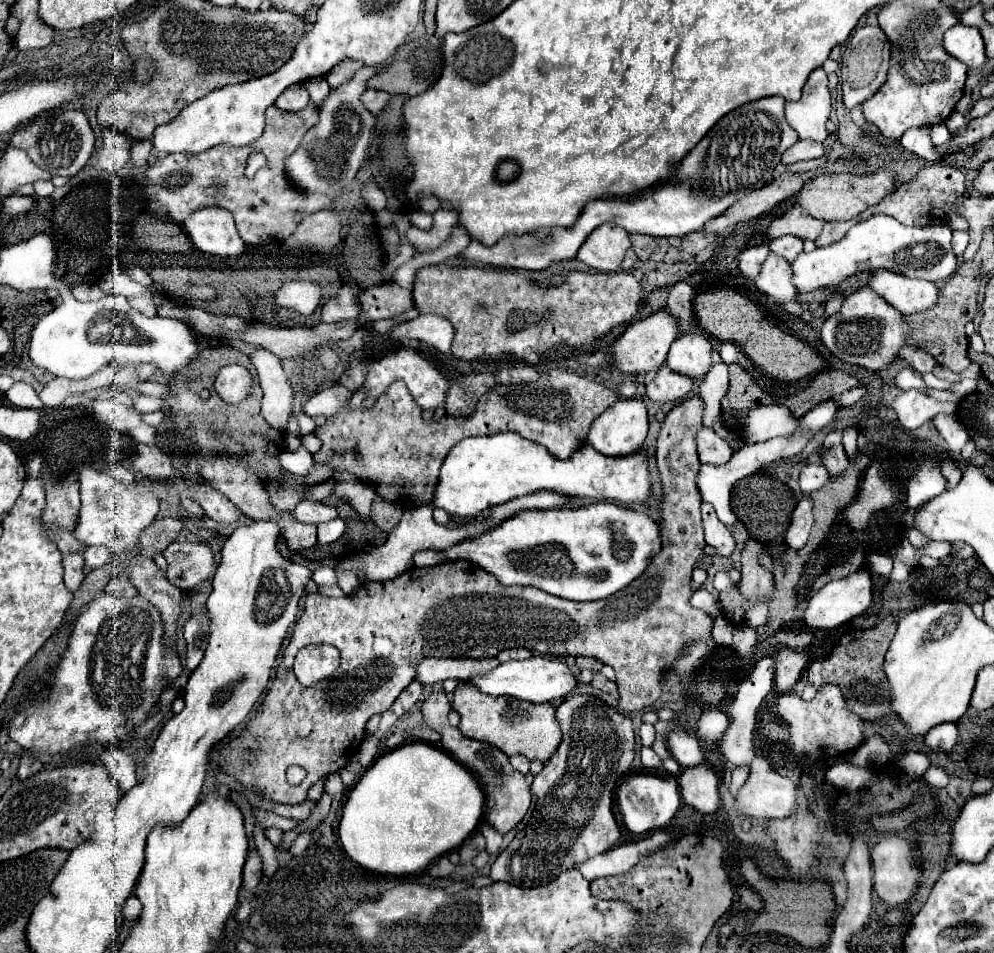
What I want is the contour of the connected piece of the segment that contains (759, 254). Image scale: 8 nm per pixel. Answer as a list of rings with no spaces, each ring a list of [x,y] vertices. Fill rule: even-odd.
[[[762,244],[762,246],[750,246],[750,248],[746,248],[740,256],[738,256],[738,262],[740,262],[740,272],[744,274],[744,276],[748,276],[748,278],[756,278],[758,276],[758,272],[760,272],[760,266],[762,266],[762,262],[766,260],[766,256],[768,256],[768,246],[766,244]]]

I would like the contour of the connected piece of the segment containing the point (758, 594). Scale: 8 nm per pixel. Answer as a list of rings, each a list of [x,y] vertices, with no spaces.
[[[752,538],[746,540],[746,546],[742,550],[742,580],[740,590],[744,598],[748,600],[760,600],[770,596],[774,588],[772,574],[760,564],[760,556],[766,548],[760,542],[754,542]]]

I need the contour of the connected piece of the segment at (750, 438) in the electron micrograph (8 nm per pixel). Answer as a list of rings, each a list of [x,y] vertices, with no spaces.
[[[758,406],[744,416],[742,436],[748,444],[766,442],[776,436],[788,436],[798,424],[800,420],[792,418],[786,406]]]

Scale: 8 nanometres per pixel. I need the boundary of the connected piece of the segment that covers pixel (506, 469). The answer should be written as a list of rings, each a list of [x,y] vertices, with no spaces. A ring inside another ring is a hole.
[[[498,432],[476,438],[472,436],[462,440],[446,456],[432,504],[446,510],[450,516],[476,518],[490,506],[536,490],[556,490],[566,496],[590,500],[606,498],[618,500],[620,504],[640,504],[646,502],[650,494],[646,454],[640,450],[634,456],[608,458],[586,444],[570,460],[558,460],[552,458],[544,446],[534,444],[516,432]]]

